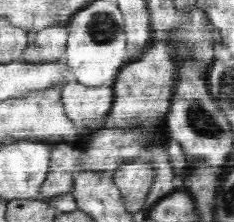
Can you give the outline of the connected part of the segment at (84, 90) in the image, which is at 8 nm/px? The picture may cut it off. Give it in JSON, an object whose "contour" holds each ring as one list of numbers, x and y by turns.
{"contour":[[75,81,63,86,63,105,67,117,79,128,93,128,95,121,106,118,115,99,112,86,87,87]]}

